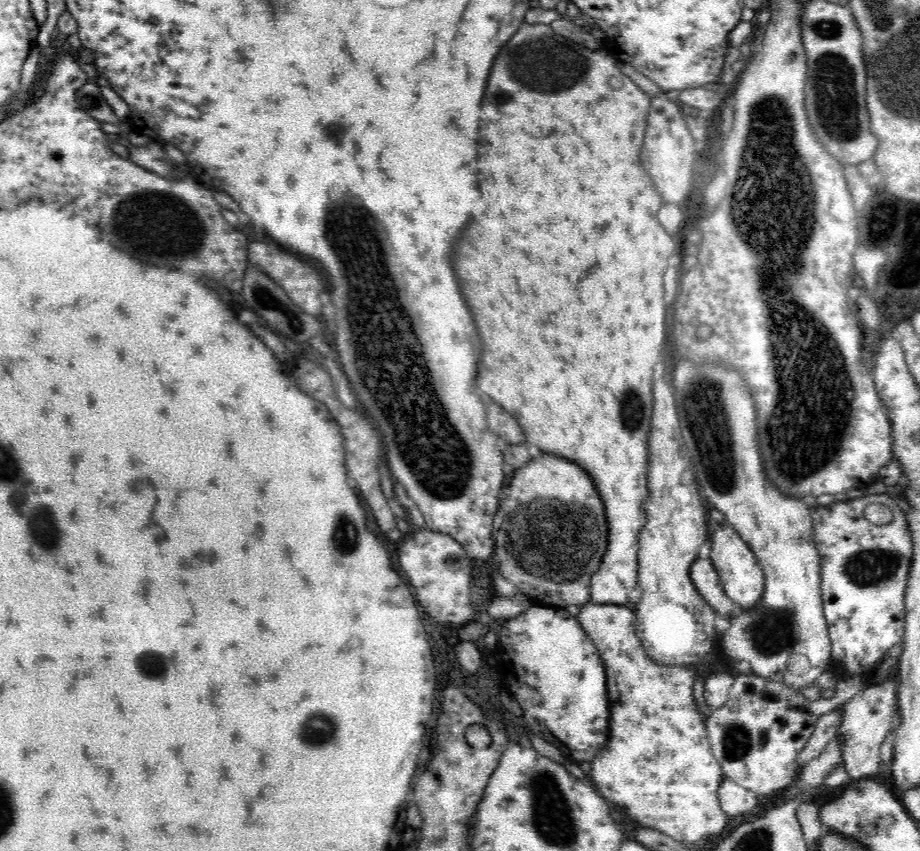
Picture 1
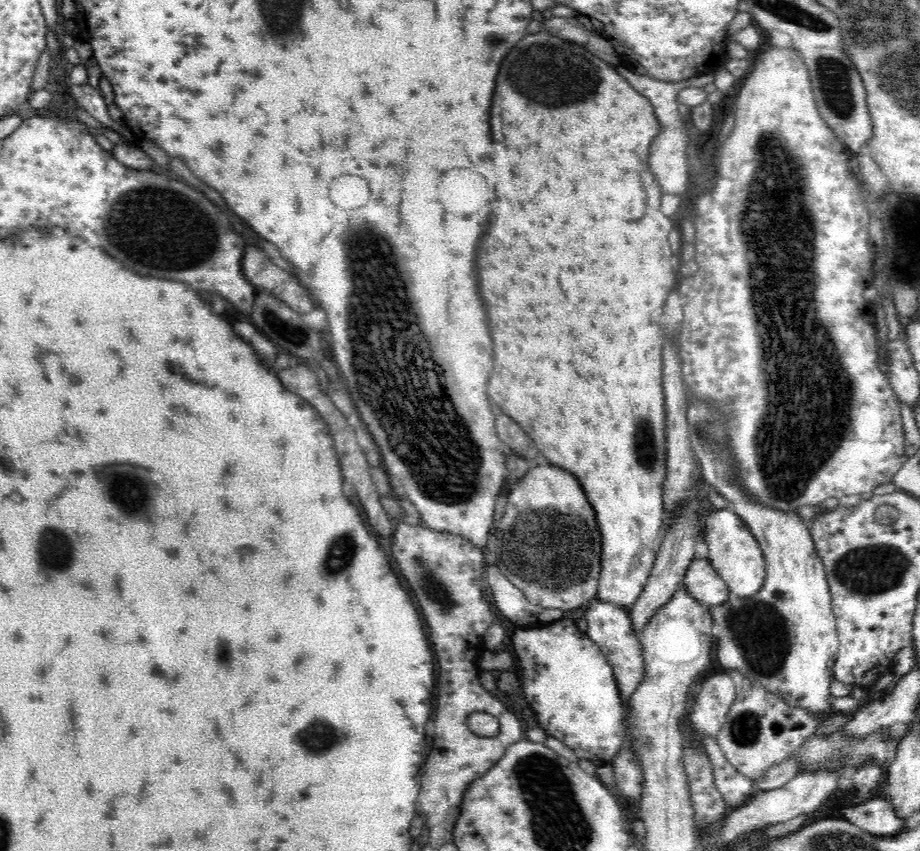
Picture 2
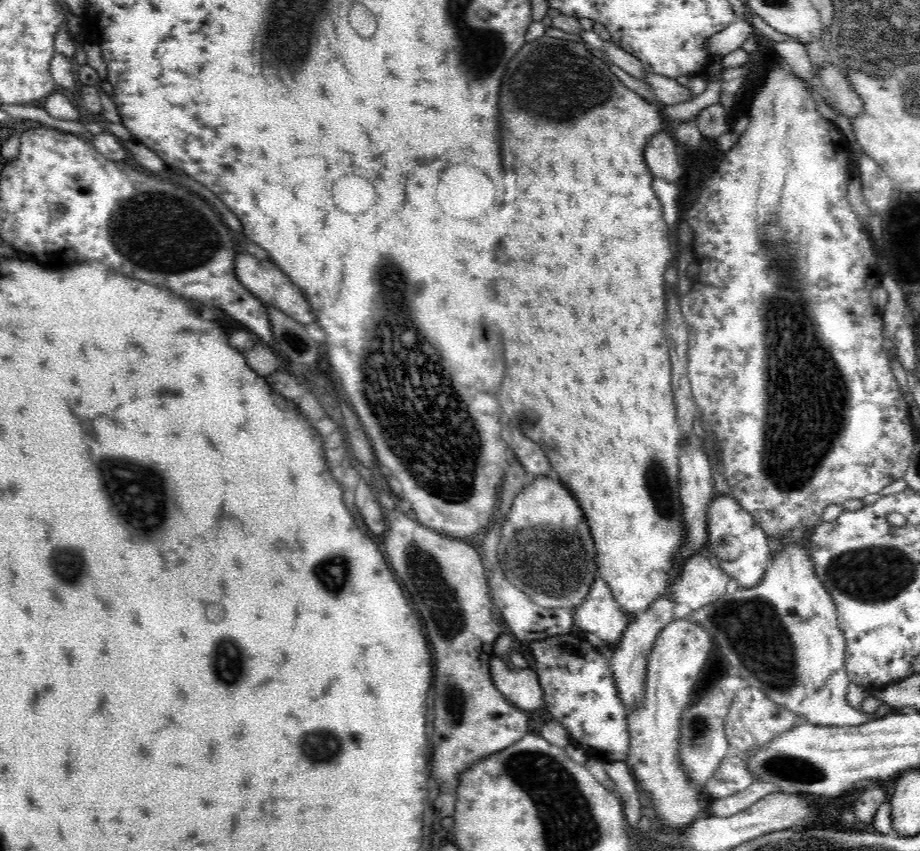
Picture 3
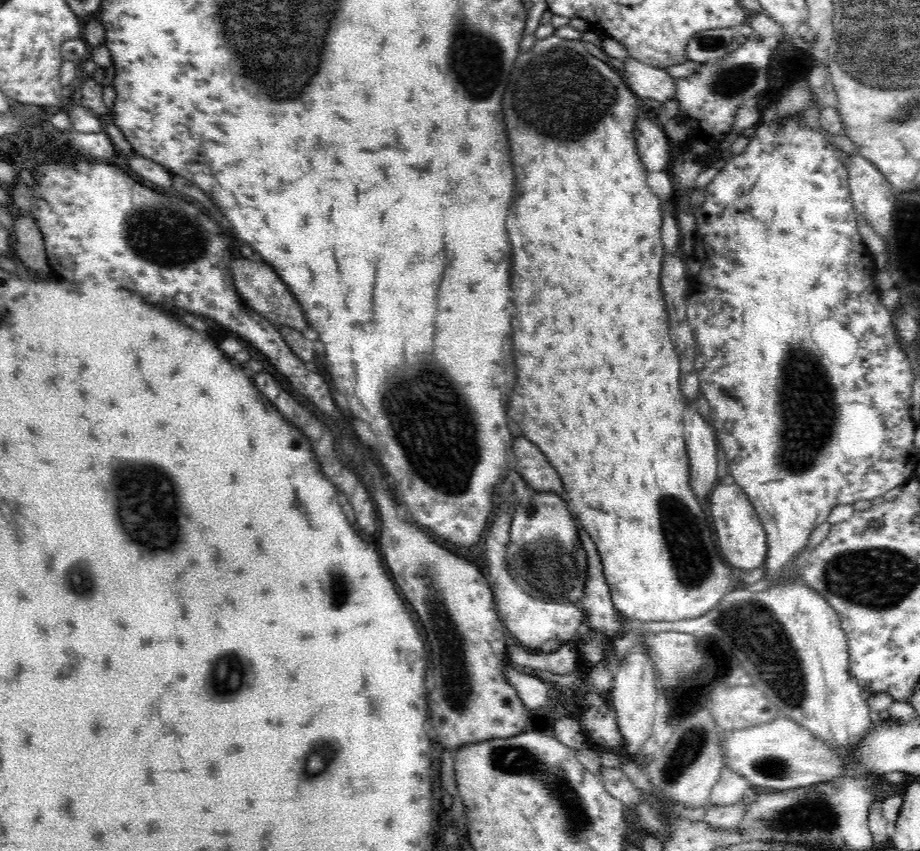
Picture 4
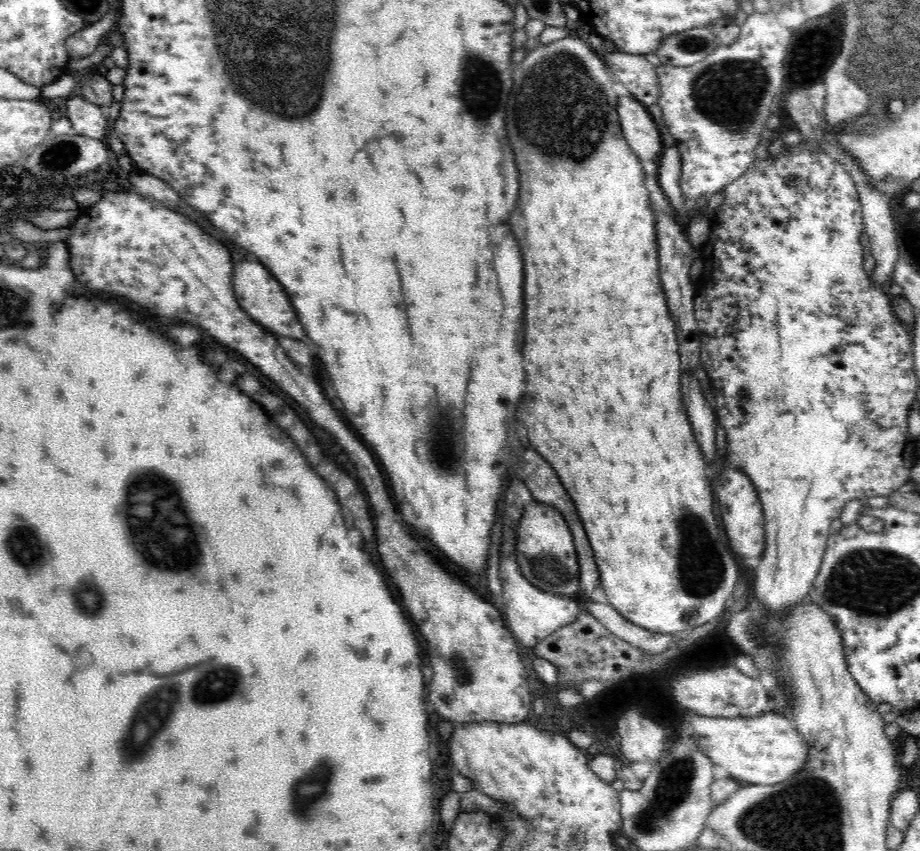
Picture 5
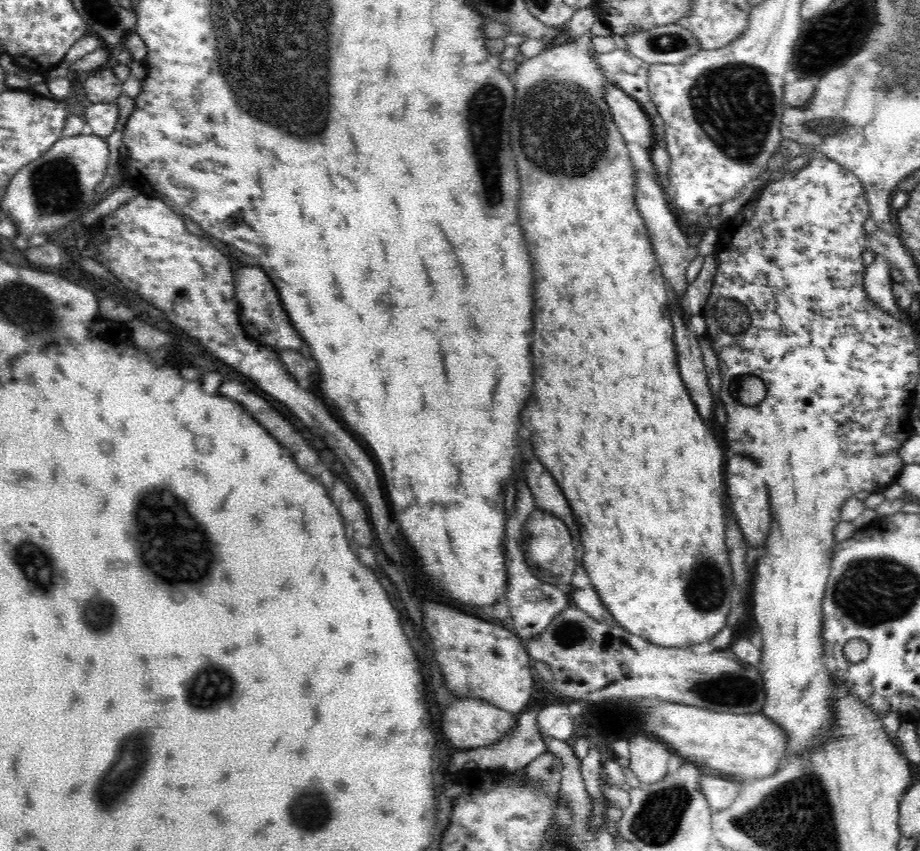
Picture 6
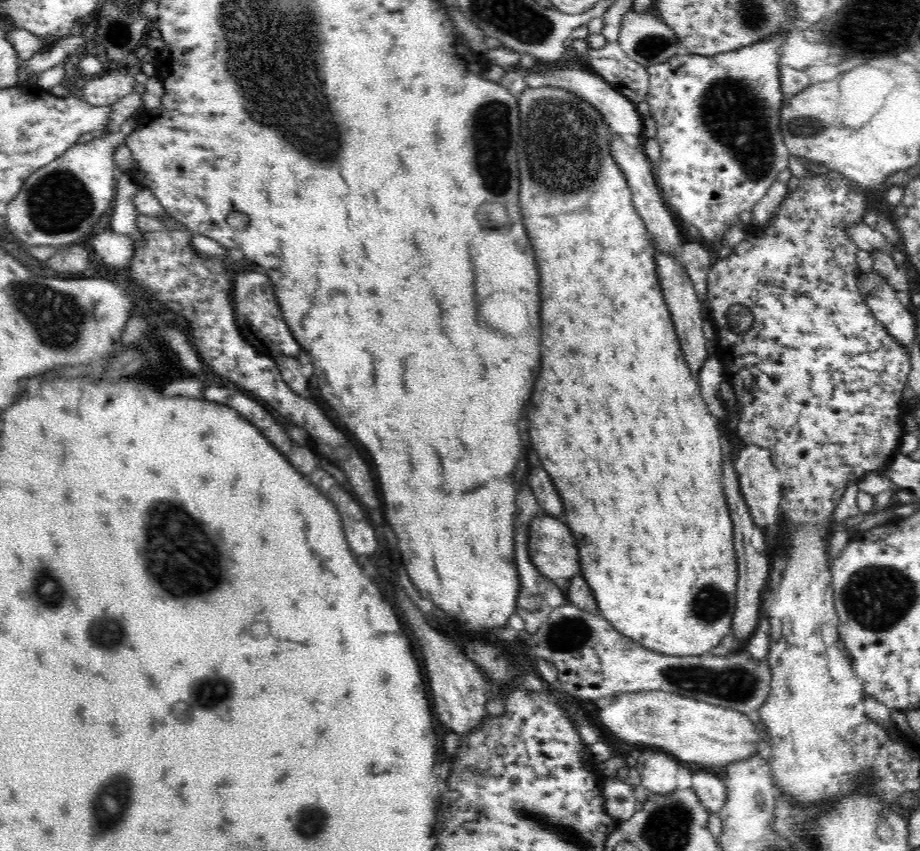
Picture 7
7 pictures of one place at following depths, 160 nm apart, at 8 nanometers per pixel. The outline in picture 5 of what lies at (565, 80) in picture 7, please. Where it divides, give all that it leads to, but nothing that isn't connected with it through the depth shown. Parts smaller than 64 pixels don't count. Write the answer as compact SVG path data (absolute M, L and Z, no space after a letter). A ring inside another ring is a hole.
M630 94L618 98L622 132L640 160L658 162L663 151L661 132L646 106Z

